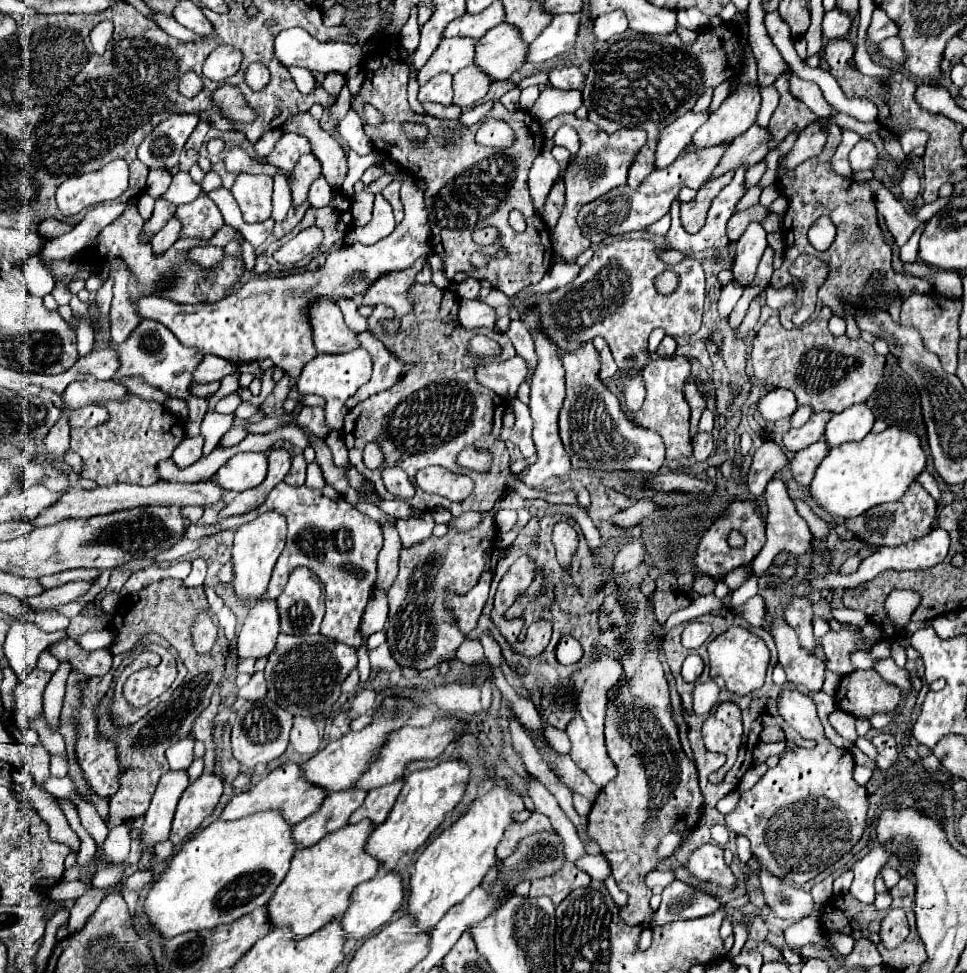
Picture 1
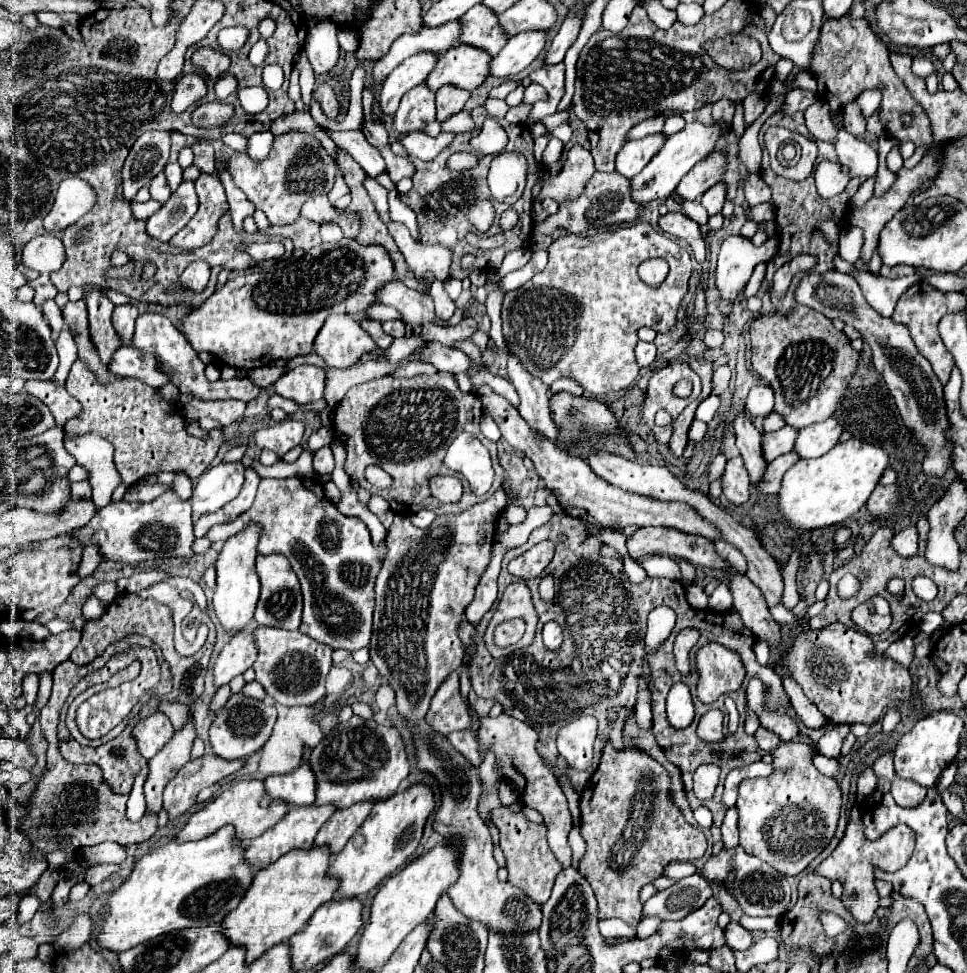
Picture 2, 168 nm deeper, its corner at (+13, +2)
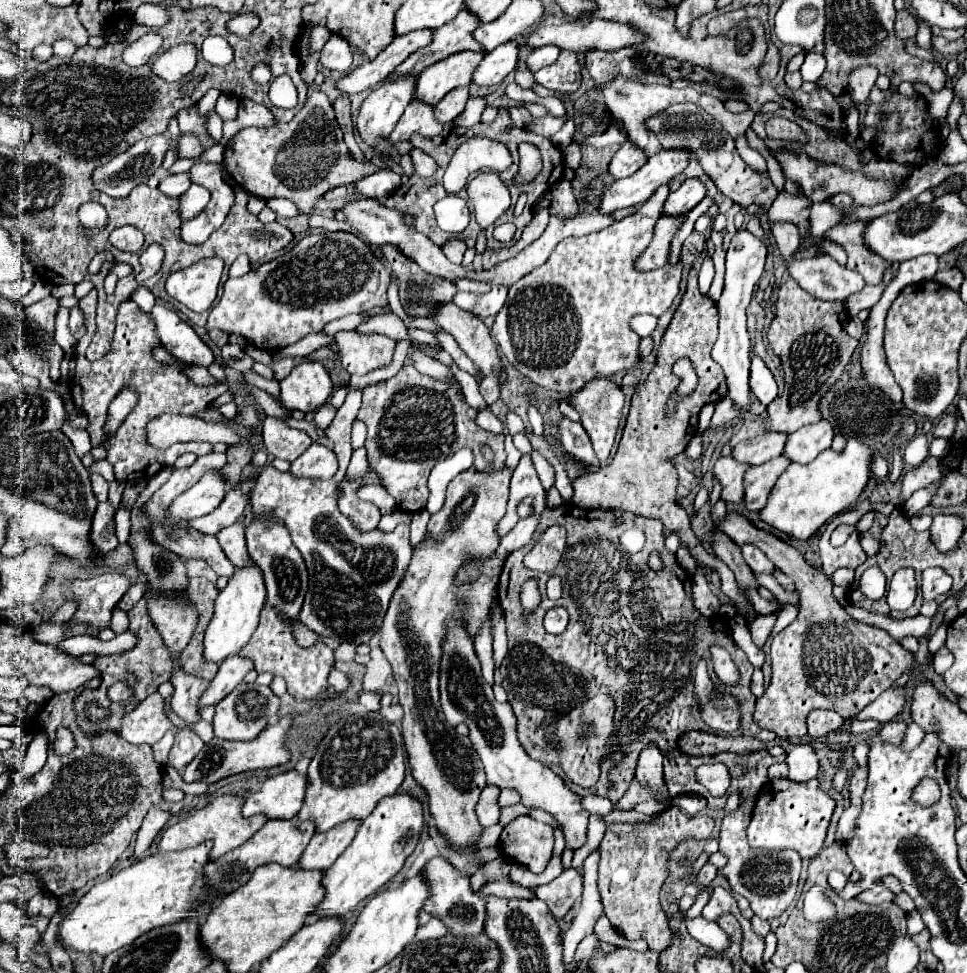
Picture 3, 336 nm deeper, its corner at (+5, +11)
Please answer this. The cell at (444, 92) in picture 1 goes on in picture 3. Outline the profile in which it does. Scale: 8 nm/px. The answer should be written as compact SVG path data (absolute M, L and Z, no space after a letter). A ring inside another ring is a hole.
M410 102L404 110L400 122L390 134L390 142L386 146L386 154L392 152L392 144L396 142L408 142L414 134L420 134L424 138L434 138L442 134L442 124L434 120L434 108L426 108L426 104L414 104Z

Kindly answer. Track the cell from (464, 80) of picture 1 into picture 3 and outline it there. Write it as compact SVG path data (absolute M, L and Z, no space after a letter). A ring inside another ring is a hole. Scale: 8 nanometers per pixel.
M456 88L454 92L448 92L438 106L434 106L434 118L438 122L452 122L466 106L468 100L468 88Z

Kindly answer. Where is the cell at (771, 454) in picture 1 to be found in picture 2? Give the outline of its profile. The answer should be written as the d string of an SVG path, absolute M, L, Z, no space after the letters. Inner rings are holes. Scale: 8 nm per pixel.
M732 457L726 463L726 471L722 475L722 493L726 495L728 501L742 505L748 501L750 497L750 489L748 489L748 473L744 467L742 457Z

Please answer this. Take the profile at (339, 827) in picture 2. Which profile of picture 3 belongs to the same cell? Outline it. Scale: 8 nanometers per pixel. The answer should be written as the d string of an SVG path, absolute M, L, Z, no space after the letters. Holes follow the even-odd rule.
M348 820L338 828L332 828L324 834L314 834L308 842L302 858L298 860L296 868L302 870L328 870L336 858L350 846L358 830L358 820Z

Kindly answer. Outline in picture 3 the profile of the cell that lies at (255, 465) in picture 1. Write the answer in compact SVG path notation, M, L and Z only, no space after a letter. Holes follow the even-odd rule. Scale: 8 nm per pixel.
M220 470L206 472L206 476L202 476L198 484L194 484L182 496L172 500L172 504L168 506L168 514L180 520L206 516L222 502L222 496L226 494L226 490L228 490L228 484L222 480Z

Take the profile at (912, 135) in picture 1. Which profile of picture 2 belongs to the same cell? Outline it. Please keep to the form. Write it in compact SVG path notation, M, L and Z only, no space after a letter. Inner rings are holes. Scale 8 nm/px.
M898 145L890 149L890 153L888 153L888 157L886 157L886 163L888 163L890 171L894 171L894 173L902 169L902 155L900 155L900 147L898 147Z

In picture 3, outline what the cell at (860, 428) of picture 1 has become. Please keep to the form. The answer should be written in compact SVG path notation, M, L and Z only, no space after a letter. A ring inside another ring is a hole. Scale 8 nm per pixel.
M820 420L810 426L802 426L798 432L792 432L784 444L784 456L790 462L808 464L820 452L828 450L834 438L834 428L830 422Z

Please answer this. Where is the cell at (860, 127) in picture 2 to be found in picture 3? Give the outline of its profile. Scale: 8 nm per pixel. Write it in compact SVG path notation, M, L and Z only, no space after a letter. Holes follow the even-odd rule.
M870 66L854 68L848 74L848 94L852 96L852 100L856 104L862 104L868 100L868 94L870 94L876 78L878 78L878 70L870 68Z

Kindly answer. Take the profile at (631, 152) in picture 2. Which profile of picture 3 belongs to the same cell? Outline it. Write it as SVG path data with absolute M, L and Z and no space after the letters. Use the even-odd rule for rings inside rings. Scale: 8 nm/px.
M624 142L618 152L614 154L610 166L608 166L608 174L612 180L620 180L620 178L628 178L632 172L636 172L638 168L642 168L642 164L646 162L646 156L642 156L642 150Z

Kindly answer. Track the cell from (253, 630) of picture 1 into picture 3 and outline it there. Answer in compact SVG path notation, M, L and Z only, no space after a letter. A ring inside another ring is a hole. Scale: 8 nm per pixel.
M230 656L230 660L222 662L218 668L218 674L200 696L200 702L198 702L200 710L212 704L218 704L218 700L228 696L250 670L252 670L250 664L246 664L246 660L242 660L240 656Z

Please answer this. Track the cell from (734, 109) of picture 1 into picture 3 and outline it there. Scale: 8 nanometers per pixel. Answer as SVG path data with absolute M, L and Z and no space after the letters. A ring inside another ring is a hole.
M662 150L658 156L652 156L638 172L634 172L632 176L628 178L622 178L622 180L616 180L612 182L612 186L608 186L602 194L602 200L600 200L600 206L596 208L600 214L610 214L610 212L616 212L620 208L630 208L630 206L638 206L638 204L644 204L650 194L662 186L662 184L668 184L670 178L674 178L676 174L680 174L690 162L690 152L686 150Z

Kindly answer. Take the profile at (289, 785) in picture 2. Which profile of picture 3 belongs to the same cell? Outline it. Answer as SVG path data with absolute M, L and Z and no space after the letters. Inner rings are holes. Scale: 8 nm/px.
M296 770L272 776L264 782L264 786L258 794L250 794L244 800L242 816L250 818L256 814L264 814L266 820L290 820L298 814L298 808L302 806L302 800L304 800L304 792L306 792L306 776L300 776Z

